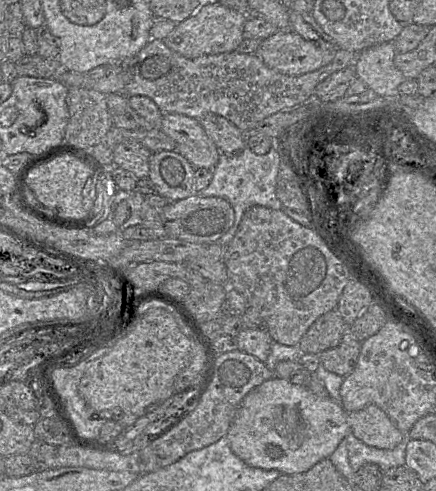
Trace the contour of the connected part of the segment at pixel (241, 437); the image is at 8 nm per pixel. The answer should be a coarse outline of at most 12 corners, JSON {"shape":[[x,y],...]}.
{"shape":[[274,376],[226,436],[247,465],[295,474],[348,432],[340,403]]}

